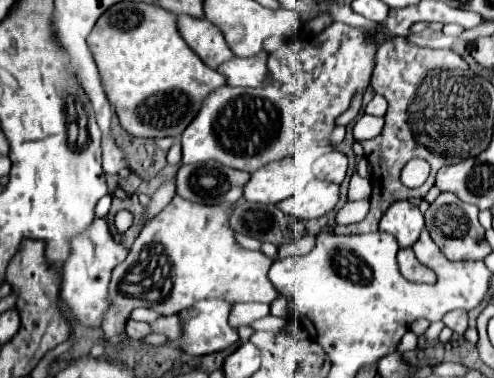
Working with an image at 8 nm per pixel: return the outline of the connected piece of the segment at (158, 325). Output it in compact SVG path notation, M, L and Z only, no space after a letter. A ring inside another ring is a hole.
M169 315L169 317L159 317L155 323L151 323L155 333L165 333L169 339L179 339L183 335L179 315Z

